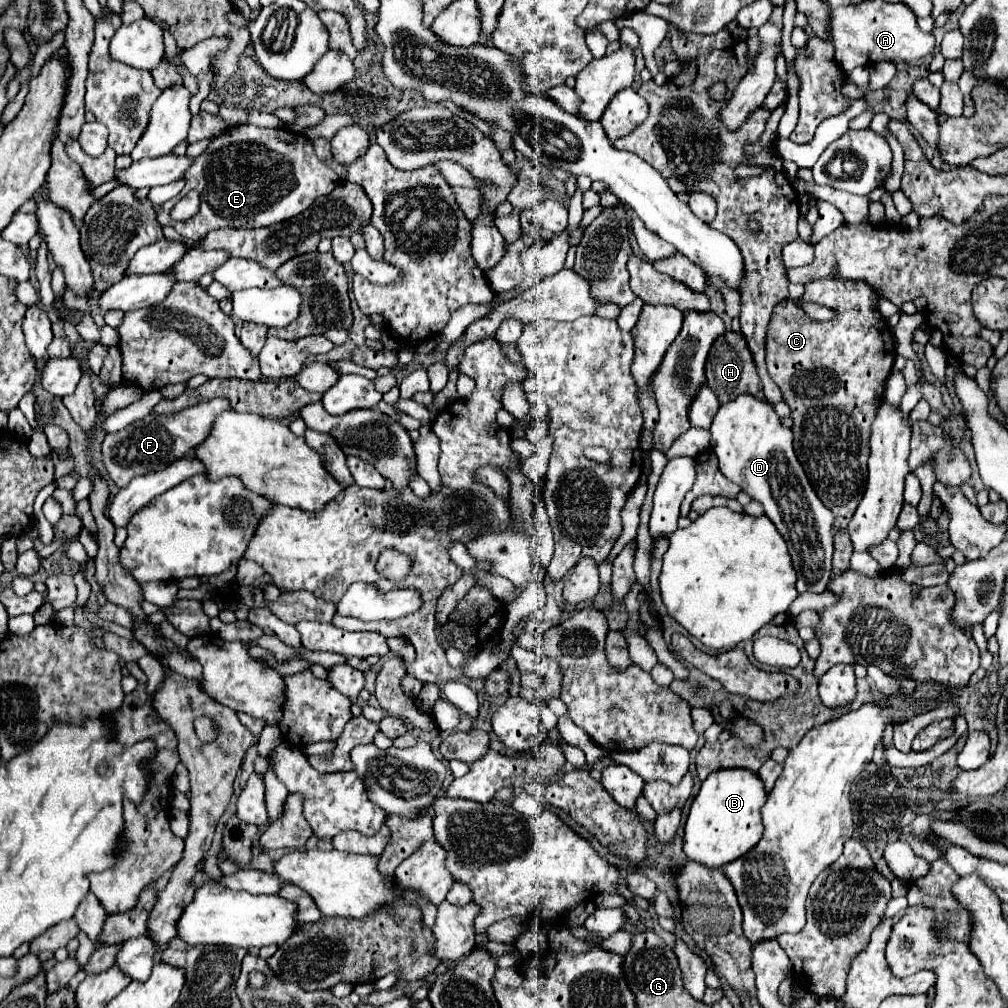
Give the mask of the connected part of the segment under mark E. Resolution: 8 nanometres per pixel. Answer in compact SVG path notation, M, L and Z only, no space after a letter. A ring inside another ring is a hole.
M257 125L225 129L195 159L183 179L183 191L161 205L157 221L161 227L173 227L185 241L201 241L209 231L223 227L267 227L287 221L341 183L337 173L317 159L313 143L303 133ZM191 189L197 189L201 195L199 213L187 221L173 221L169 217L171 207Z

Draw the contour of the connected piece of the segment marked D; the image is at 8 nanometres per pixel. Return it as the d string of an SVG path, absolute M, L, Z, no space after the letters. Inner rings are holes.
M741 393L733 401L723 403L713 417L711 447L719 457L723 475L727 475L733 483L739 483L751 499L763 505L765 515L775 523L777 531L787 541L789 555L797 571L797 591L825 591L831 579L833 515L815 495L793 451L793 433L783 427L775 407L769 401L749 393Z

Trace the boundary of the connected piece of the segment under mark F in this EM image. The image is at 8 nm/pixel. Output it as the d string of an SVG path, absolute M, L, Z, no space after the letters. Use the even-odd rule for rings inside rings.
M215 397L207 403L187 407L173 415L149 413L147 417L131 423L123 431L107 435L101 449L103 449L103 463L105 463L111 479L119 487L125 487L137 475L147 475L147 473L159 471L159 469L167 467L169 463L173 463L175 459L191 455L195 451L195 447L201 445L209 437L209 433L215 425L215 419L223 411L229 411L229 409L231 409L229 399Z

